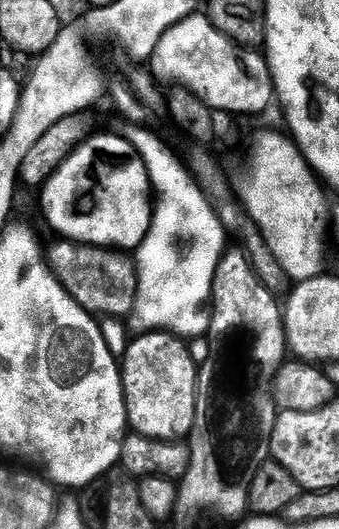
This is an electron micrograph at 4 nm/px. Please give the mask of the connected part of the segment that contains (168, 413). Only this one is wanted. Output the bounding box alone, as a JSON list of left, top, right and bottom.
[119,331,199,440]

